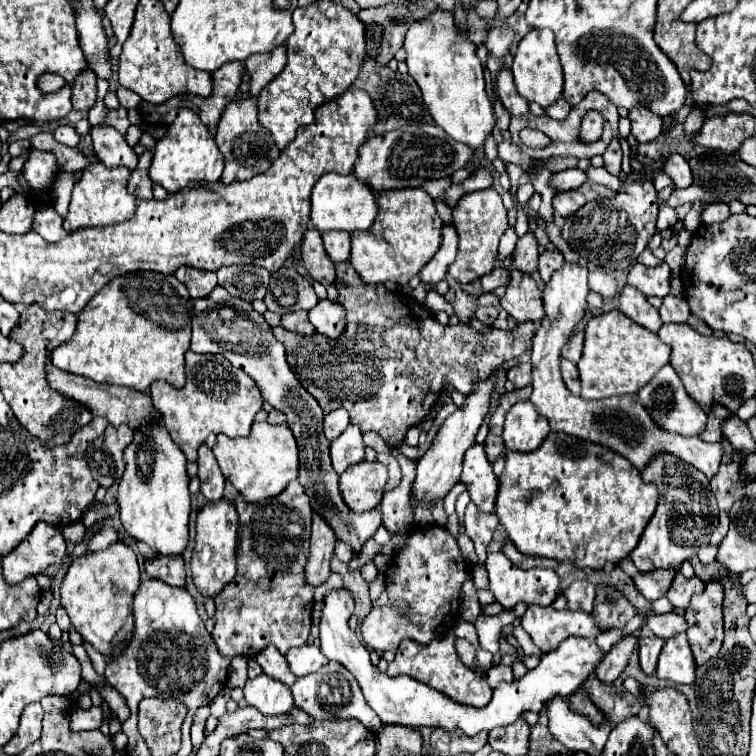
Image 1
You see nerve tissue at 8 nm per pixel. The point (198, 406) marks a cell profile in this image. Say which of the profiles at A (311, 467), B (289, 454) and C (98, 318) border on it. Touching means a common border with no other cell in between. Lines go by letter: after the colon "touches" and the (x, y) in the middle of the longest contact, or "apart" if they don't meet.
A: touches (233, 366)
B: touches (237, 436)
C: touches (169, 382)

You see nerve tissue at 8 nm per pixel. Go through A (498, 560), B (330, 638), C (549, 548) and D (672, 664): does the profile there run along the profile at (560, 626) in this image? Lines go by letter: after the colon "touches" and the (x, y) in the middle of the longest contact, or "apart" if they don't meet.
A: touches (540, 605)
B: touches (564, 640)
C: apart
D: apart

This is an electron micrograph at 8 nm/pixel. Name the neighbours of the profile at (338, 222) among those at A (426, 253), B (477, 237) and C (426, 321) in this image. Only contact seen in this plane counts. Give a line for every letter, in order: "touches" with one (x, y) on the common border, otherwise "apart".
A: touches (374, 221)
B: apart
C: apart

